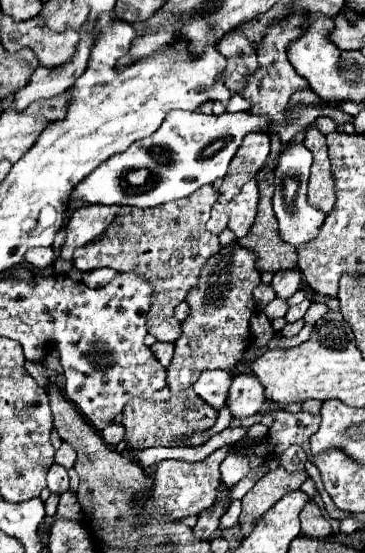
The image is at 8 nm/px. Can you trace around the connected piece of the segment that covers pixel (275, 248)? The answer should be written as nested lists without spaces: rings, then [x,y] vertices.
[[[270,171],[264,179],[258,179],[260,203],[254,225],[246,237],[240,239],[242,247],[250,247],[258,255],[258,271],[280,271],[296,267],[296,249],[280,239],[278,221],[272,211],[274,193],[274,173]]]

